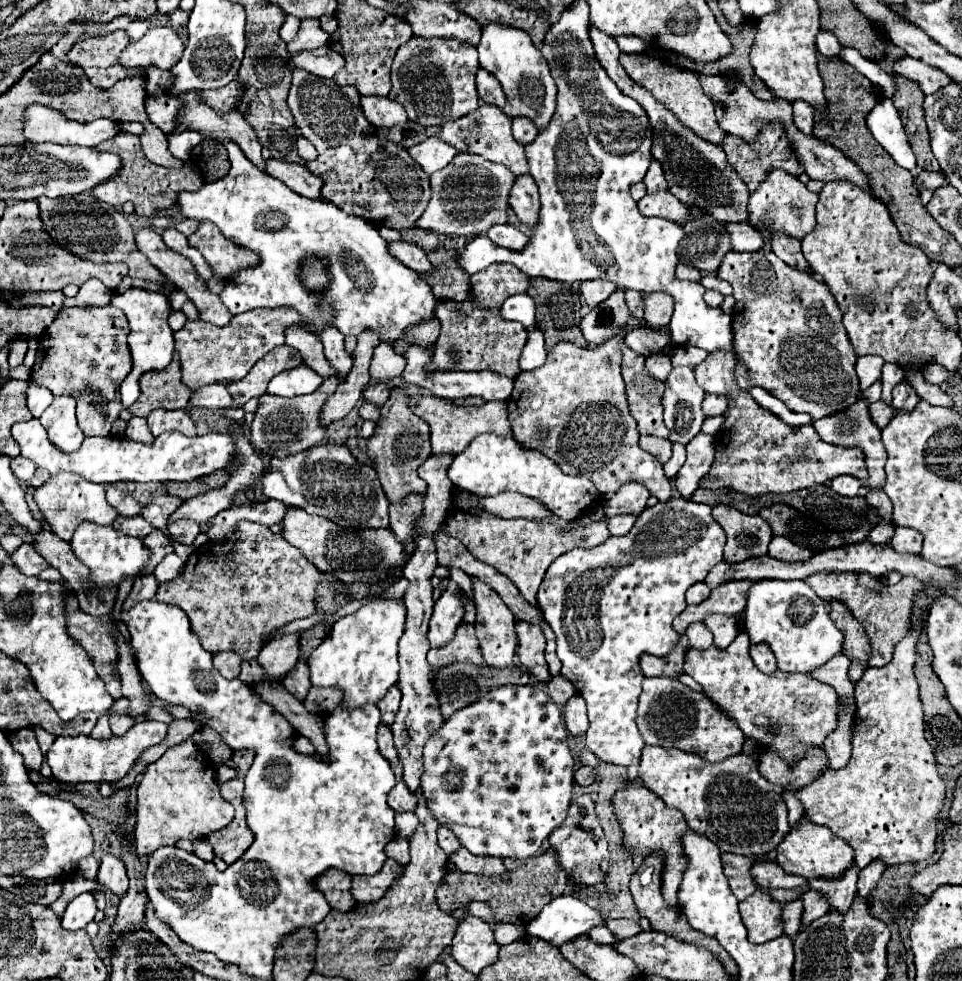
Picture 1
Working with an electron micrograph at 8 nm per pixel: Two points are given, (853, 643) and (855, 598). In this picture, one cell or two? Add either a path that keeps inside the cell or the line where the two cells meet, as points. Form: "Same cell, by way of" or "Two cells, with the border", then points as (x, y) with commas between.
Two cells, with the border (829, 601), (844, 601), (852, 611), (854, 618), (860, 624), (863, 624), (871, 644), (869, 667)

